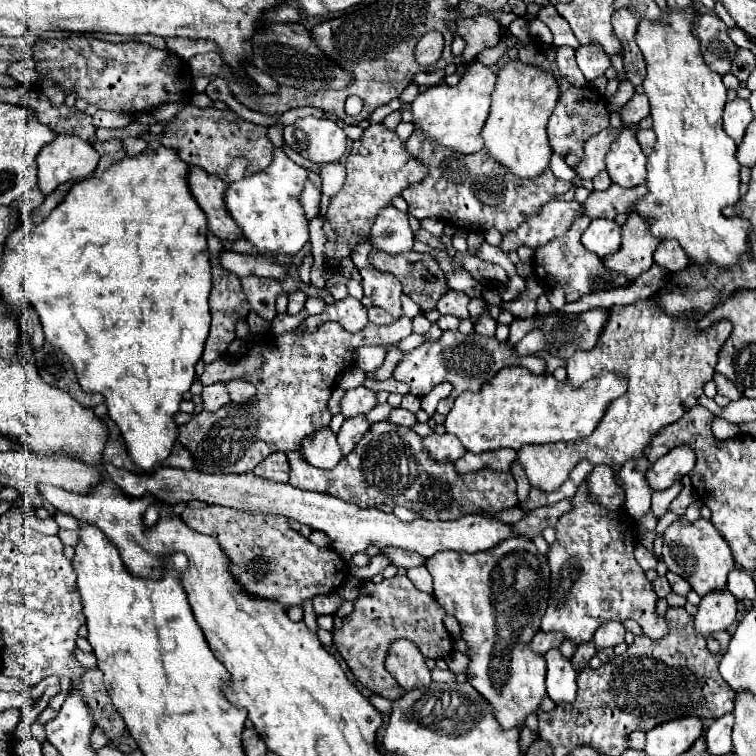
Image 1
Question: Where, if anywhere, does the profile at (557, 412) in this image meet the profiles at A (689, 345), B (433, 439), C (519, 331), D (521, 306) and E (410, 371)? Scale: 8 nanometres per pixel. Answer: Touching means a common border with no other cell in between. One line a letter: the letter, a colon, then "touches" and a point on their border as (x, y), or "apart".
A: touches (598, 422)
B: touches (458, 439)
C: apart
D: apart
E: touches (498, 372)

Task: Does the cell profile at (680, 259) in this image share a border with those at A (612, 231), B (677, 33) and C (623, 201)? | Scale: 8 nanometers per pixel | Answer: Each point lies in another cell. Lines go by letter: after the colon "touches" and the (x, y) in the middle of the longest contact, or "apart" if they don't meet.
A: apart
B: touches (680, 247)
C: apart

